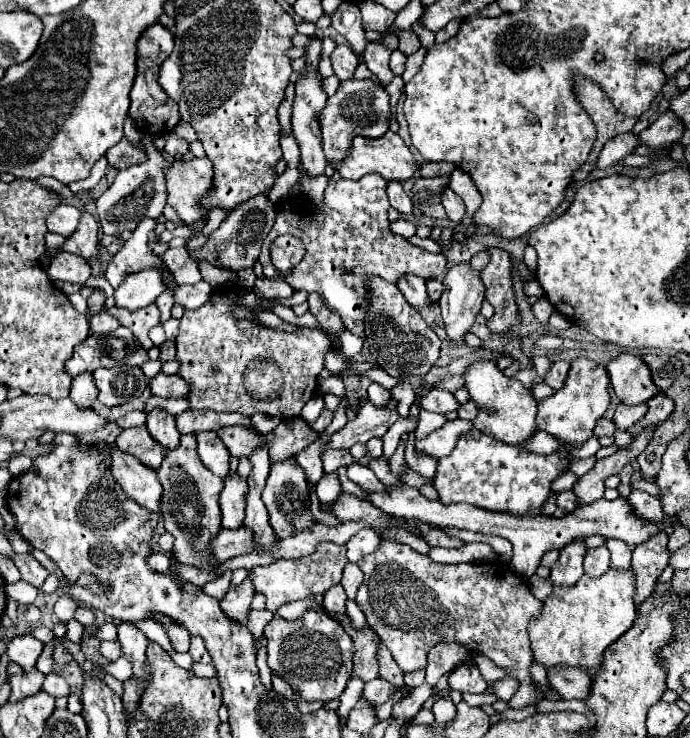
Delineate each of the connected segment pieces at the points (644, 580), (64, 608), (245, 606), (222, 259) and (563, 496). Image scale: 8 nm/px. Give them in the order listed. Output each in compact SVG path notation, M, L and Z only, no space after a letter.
M667 529L665 533L659 533L657 537L651 537L649 543L633 549L631 567L633 567L635 579L637 579L637 593L633 597L635 607L643 605L651 597L651 593L657 585L657 577L669 563L669 553L665 551L665 541L667 541L669 531L671 529Z
M61 595L61 597L57 599L57 603L55 603L55 615L59 617L59 621L67 623L67 621L73 617L73 613L75 613L77 607L79 607L79 601L71 599L69 595Z
M249 573L237 589L227 591L225 599L221 601L221 609L229 617L233 617L235 621L241 621L243 625L247 625L247 613L251 609L253 595L255 595L255 589L253 589L253 583L251 583L251 573Z
M259 193L239 203L235 209L231 209L227 219L219 225L219 229L209 235L207 245L191 257L207 259L209 263L223 267L223 269L231 269L231 271L253 267L253 261L259 257L259 251L261 251L261 241L269 235L273 223L275 223L275 205L269 201L267 193Z
M561 491L561 493L557 493L557 505L559 505L561 509L565 509L567 513L573 511L573 509L575 509L575 495L573 495L571 491Z

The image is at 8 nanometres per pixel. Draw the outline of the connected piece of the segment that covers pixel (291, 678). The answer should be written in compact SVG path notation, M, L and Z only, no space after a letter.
M307 609L303 617L293 621L275 615L265 627L265 635L269 667L285 677L303 699L331 701L343 693L353 671L353 639L341 621L321 609Z

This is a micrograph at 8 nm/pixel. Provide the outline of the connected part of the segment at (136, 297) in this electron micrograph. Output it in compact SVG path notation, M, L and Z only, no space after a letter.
M159 265L159 267L137 271L125 277L125 281L119 285L119 289L113 295L115 305L131 309L131 311L151 305L167 289L163 279L165 271L167 267Z

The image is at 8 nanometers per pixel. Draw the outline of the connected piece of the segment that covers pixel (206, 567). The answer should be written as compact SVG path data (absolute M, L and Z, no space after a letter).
M187 433L181 435L181 443L177 449L167 449L165 451L165 459L161 463L161 467L157 469L157 477L161 481L163 487L163 495L161 495L161 517L165 523L165 529L175 537L175 545L173 545L173 555L181 565L193 565L201 571L205 571L207 575L217 575L217 567L221 565L219 561L215 561L213 553L209 551L213 539L217 537L217 533L221 531L221 505L219 505L219 493L223 489L223 479L217 477L215 473L211 473L203 461L199 459L197 453L197 437L195 433Z

